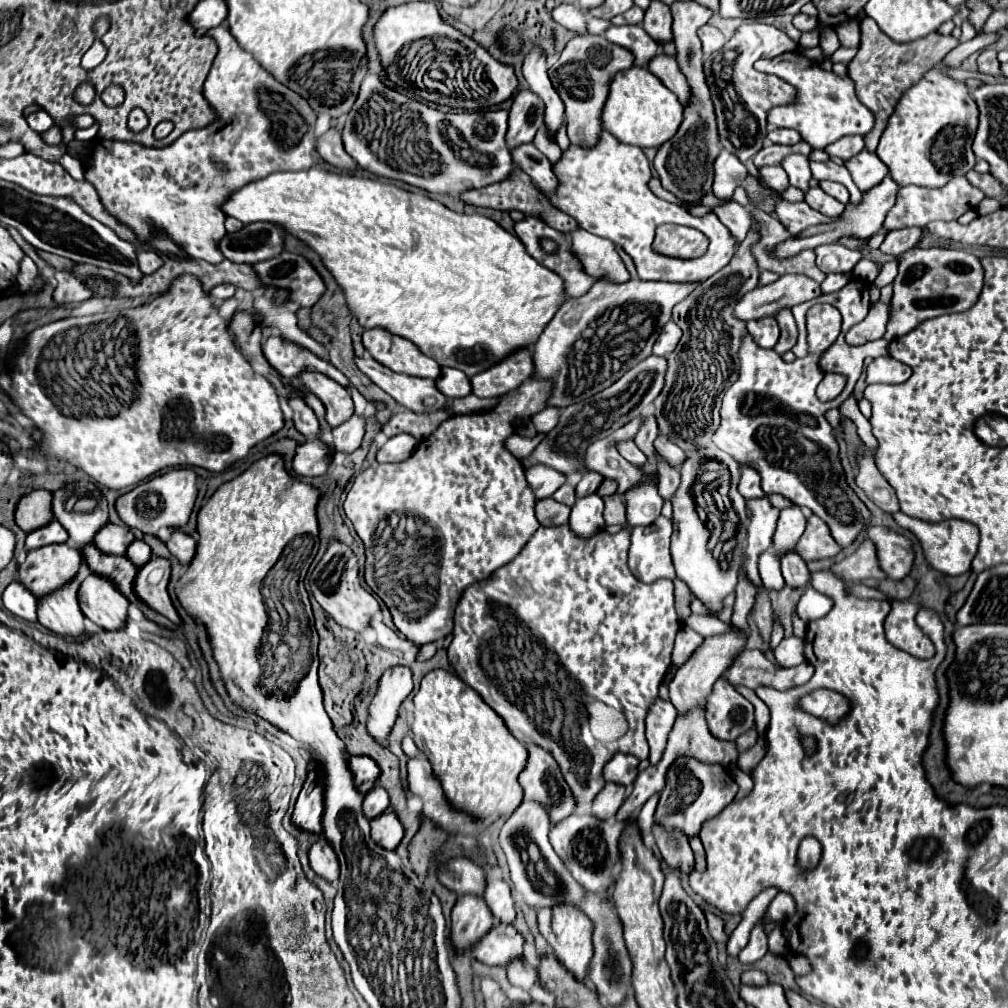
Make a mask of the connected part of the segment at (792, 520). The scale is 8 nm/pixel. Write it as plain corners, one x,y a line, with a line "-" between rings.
789,506
789,508
781,510
779,526
775,532
775,544
773,544
779,556
795,550
795,542
801,538
803,530
805,530
805,522
807,520
801,514
799,506

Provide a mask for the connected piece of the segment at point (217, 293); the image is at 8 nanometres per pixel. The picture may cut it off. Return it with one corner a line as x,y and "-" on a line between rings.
218,285
209,292
213,300
227,300
233,297
235,293
235,287
233,285

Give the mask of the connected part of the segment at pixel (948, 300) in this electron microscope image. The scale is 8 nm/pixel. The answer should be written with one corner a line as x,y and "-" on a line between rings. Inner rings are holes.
911,248
905,254
897,256
899,274
893,282
893,298
891,312
887,322
885,338
891,342
917,324
929,318
937,318
941,314
963,312
971,308
983,288
983,266
977,256
965,250
951,248

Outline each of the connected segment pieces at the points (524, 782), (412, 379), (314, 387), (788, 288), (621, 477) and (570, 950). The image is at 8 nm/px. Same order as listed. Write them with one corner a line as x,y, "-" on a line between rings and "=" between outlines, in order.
527,744
527,762
519,774
519,784
523,786
525,798
535,798
543,802
551,814
551,824
561,822
567,814
575,812
575,798
559,774
557,762
543,748
=
355,356
355,364
371,382
375,382
401,406
413,412
443,410
447,406
447,398
443,398
443,394
435,390
435,384
429,378
417,378
417,376
393,372
373,358
=
321,372
303,374
303,382
307,382
307,390
321,398
327,408
327,422
331,428
347,422
353,416
353,400
351,394
333,378
=
783,274
779,280
759,286
745,294
735,306
735,316
749,322
751,318
775,316
783,308
821,296
819,284
803,274
=
633,418
631,422
615,430
611,436
593,442
587,450
587,470
595,470
605,478
617,480
619,494
623,494
623,490
631,488
643,476
643,472
631,462
627,462
617,450
619,442
635,438
641,424
643,424
643,418
=
555,904
551,908
541,908
537,918
539,918
539,930
541,930
543,938
547,940
547,944
555,950
559,962
563,966
567,966
567,970
571,970
571,974
575,974
579,980
583,980
583,974
587,972
589,960
593,956
593,942
591,942
593,922
575,904

